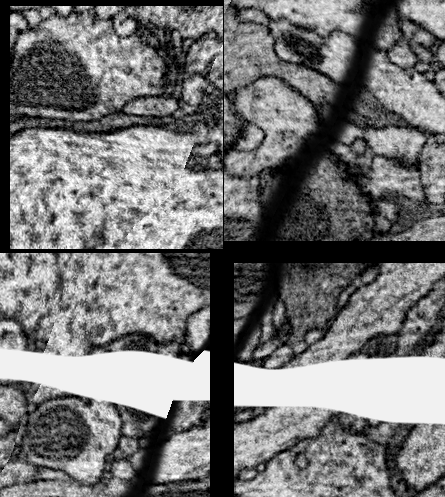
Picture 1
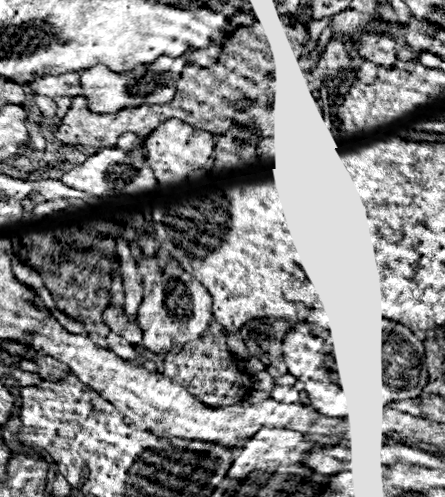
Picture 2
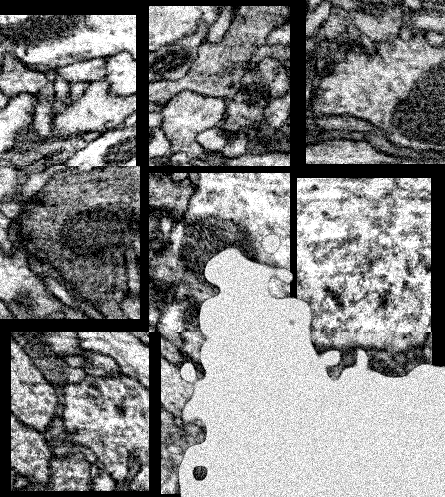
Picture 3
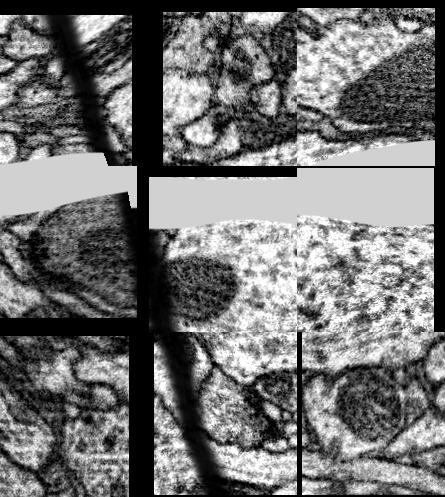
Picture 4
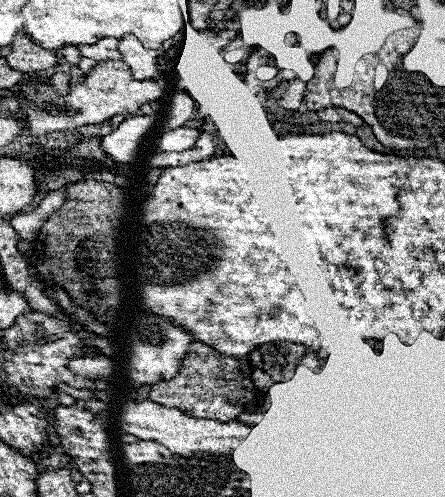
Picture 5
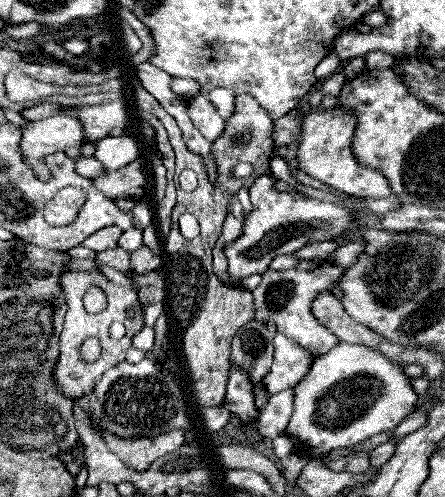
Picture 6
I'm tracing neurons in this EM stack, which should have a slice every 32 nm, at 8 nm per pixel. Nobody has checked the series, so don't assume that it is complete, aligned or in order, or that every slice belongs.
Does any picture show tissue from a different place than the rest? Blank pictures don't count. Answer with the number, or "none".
6

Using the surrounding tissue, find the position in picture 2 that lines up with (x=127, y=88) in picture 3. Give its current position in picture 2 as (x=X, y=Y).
(x=111, y=102)

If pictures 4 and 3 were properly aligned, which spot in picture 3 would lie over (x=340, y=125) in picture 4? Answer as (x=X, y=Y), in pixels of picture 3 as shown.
(x=391, y=140)

